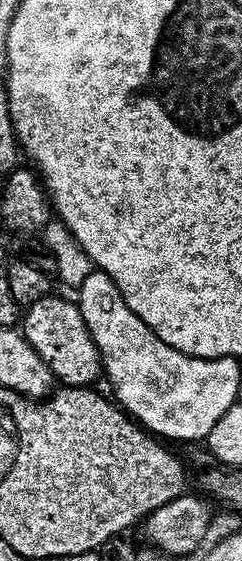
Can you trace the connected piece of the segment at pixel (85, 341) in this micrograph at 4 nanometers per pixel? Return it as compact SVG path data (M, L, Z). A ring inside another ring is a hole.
M50 294L28 305L23 312L23 331L27 342L62 385L89 386L96 376L102 375L101 355L87 330L87 322L83 322L83 314L72 299L64 300L61 296Z

